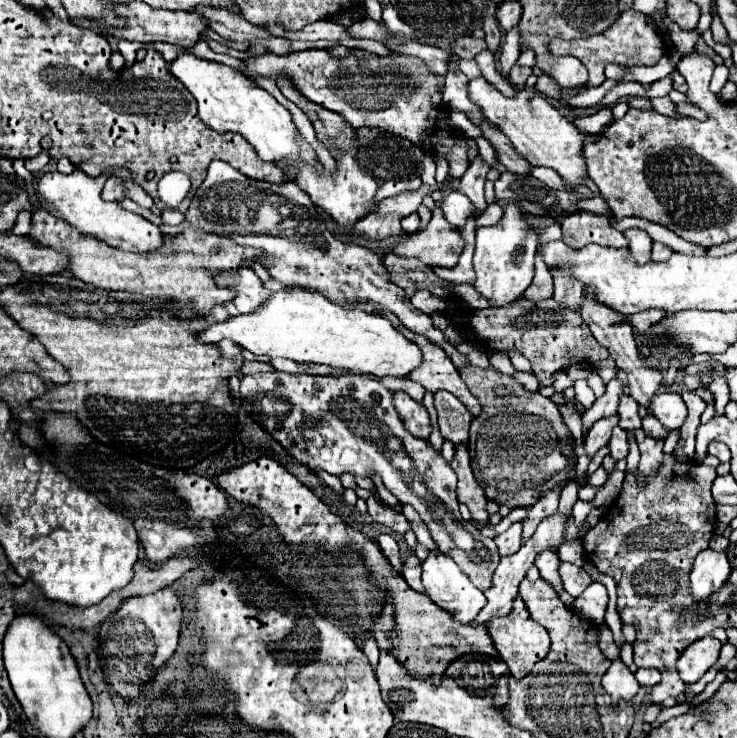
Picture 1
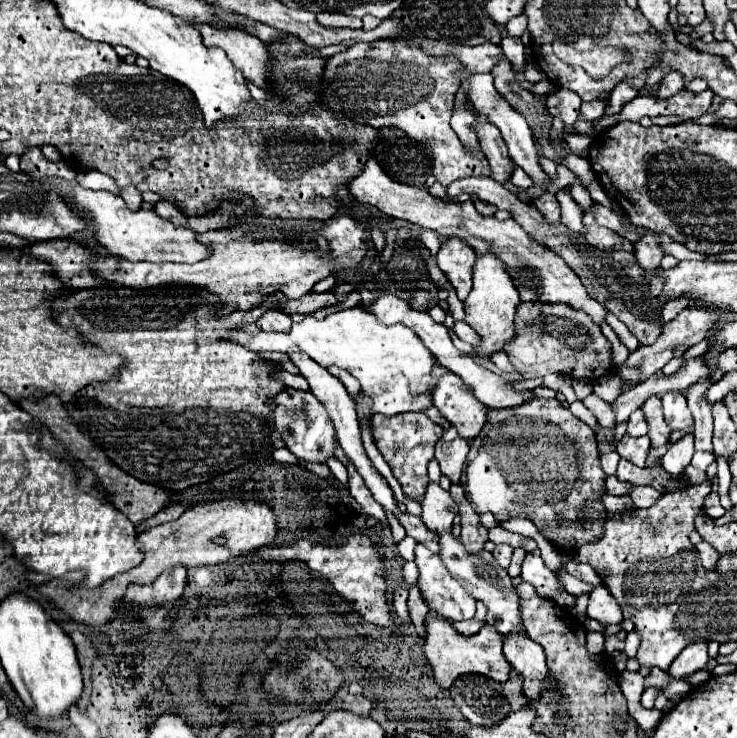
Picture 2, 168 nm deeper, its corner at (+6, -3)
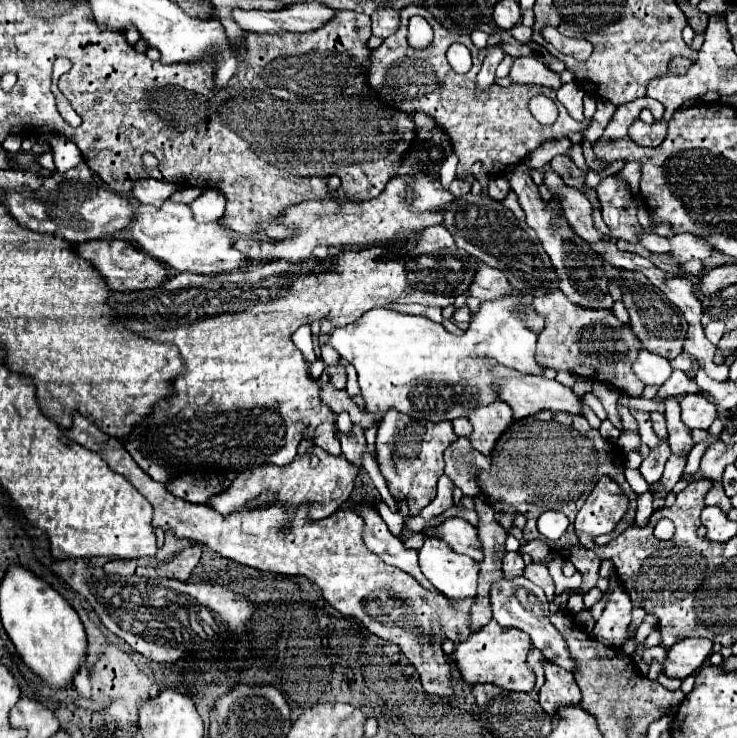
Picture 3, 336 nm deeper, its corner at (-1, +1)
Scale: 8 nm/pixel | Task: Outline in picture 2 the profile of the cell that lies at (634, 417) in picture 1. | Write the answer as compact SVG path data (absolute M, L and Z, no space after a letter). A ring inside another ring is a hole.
M641 409L631 413L631 417L627 421L627 433L629 435L645 435L647 433L647 423L645 423L645 417L641 415Z

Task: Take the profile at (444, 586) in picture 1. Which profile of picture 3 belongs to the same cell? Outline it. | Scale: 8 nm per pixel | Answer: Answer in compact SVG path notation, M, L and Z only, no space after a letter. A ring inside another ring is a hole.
M426 539L418 551L420 567L426 579L448 599L476 597L478 563L468 555L458 555L440 539Z

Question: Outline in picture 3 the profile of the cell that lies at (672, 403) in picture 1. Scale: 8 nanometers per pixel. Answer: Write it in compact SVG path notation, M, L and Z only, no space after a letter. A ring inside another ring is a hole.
M682 395L678 397L678 403L682 407L682 421L690 429L706 429L716 419L714 405L702 397L702 395Z

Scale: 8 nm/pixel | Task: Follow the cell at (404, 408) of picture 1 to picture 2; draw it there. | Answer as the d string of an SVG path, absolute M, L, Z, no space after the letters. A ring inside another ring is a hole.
M415 411L415 413L401 413L401 415L381 415L375 413L371 417L373 423L373 439L377 449L381 451L381 455L385 457L385 461L389 463L395 479L401 483L403 493L411 499L421 501L421 495L425 493L425 487L429 483L427 477L427 463L433 459L433 451L435 451L435 443L441 437L443 427L433 423L425 413Z

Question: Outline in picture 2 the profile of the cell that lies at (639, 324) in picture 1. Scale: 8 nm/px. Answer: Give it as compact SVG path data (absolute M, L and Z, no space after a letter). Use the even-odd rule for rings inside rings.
M677 297L677 299L669 299L665 305L663 305L663 311L661 311L661 319L667 323L671 321L681 309L689 307L693 301L689 297Z

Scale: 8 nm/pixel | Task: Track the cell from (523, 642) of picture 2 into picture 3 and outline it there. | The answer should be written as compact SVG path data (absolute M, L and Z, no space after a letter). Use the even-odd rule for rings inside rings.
M554 663L546 665L546 683L542 685L538 693L538 701L542 709L550 717L558 717L558 711L568 705L578 705L580 701L580 689L576 685L576 679L572 673L564 671L562 667L556 667Z

